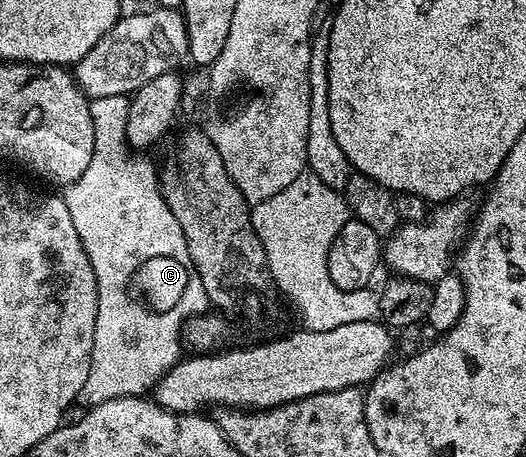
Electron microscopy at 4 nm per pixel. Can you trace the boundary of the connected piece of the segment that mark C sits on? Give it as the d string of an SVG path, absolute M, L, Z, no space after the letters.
M119 94L94 98L91 103L94 156L90 156L86 172L82 172L76 182L71 182L62 194L66 208L70 208L74 228L78 228L82 248L86 248L86 256L94 268L98 288L98 316L94 320L90 376L86 376L88 386L82 384L78 399L84 408L88 408L88 390L92 390L92 398L96 398L96 378L116 378L117 398L147 395L161 376L181 361L180 330L182 334L189 320L207 315L210 310L206 288L202 288L202 276L198 276L194 260L190 260L190 248L186 248L182 224L174 220L174 212L170 212L164 199L162 182L160 186L156 179L156 166L144 159L147 157L133 153L126 140L129 99Z

